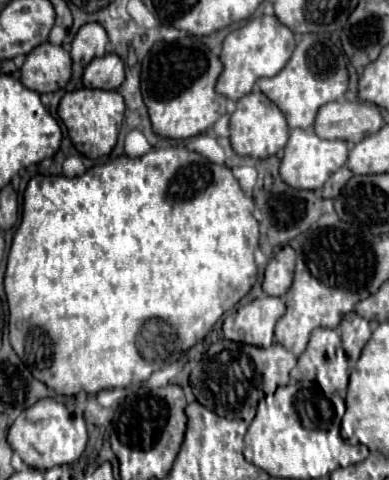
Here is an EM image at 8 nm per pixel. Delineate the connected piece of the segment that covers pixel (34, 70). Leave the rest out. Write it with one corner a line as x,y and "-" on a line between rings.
43,42
31,50
21,68
21,82
39,92
57,92
67,86
71,78
71,54
63,46

